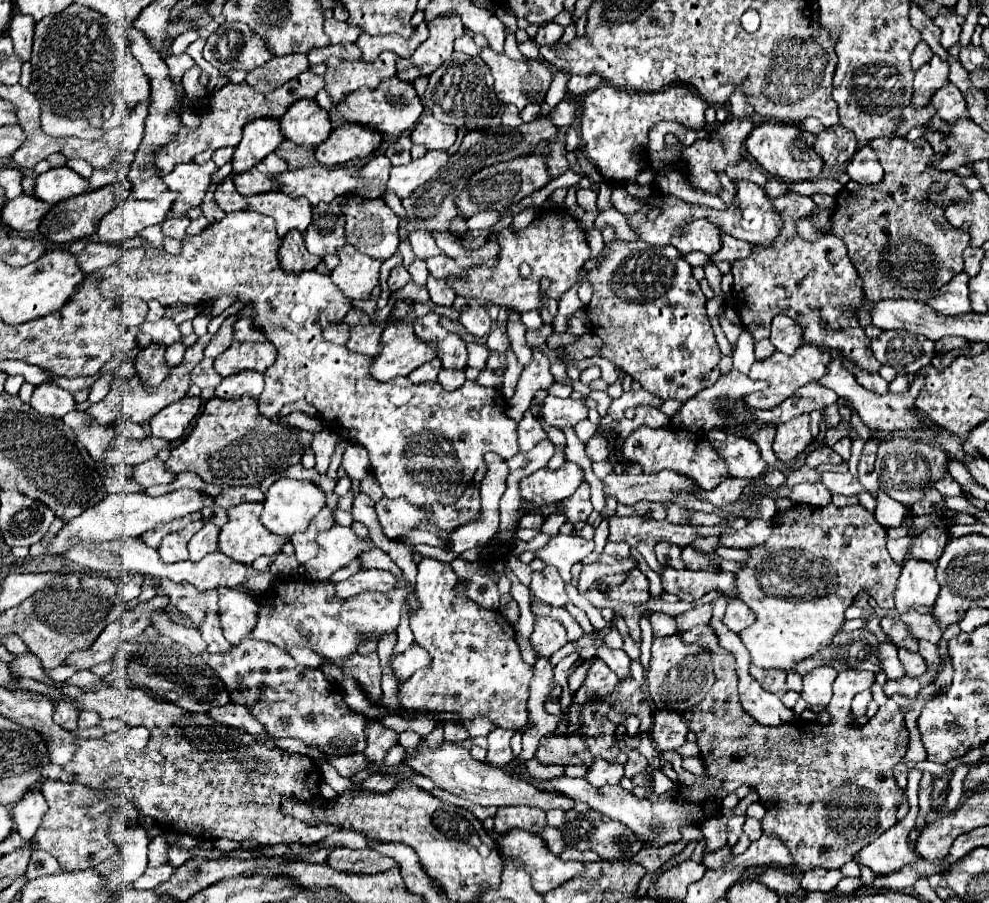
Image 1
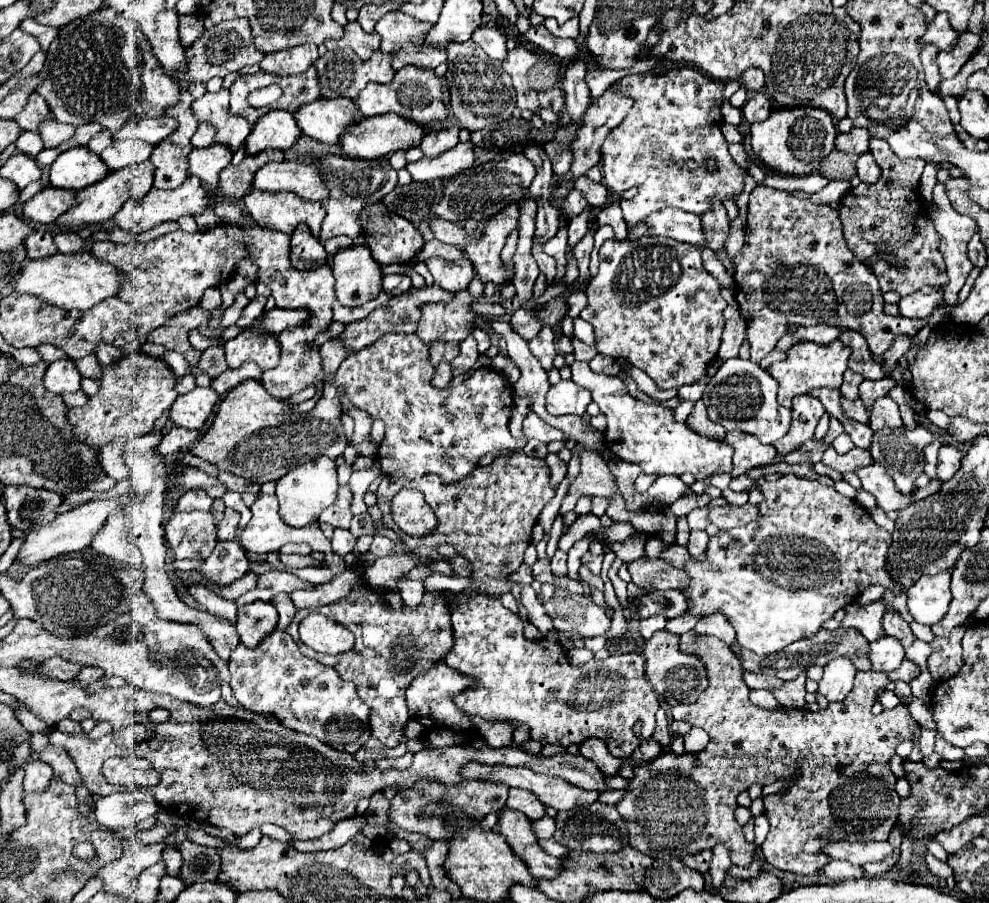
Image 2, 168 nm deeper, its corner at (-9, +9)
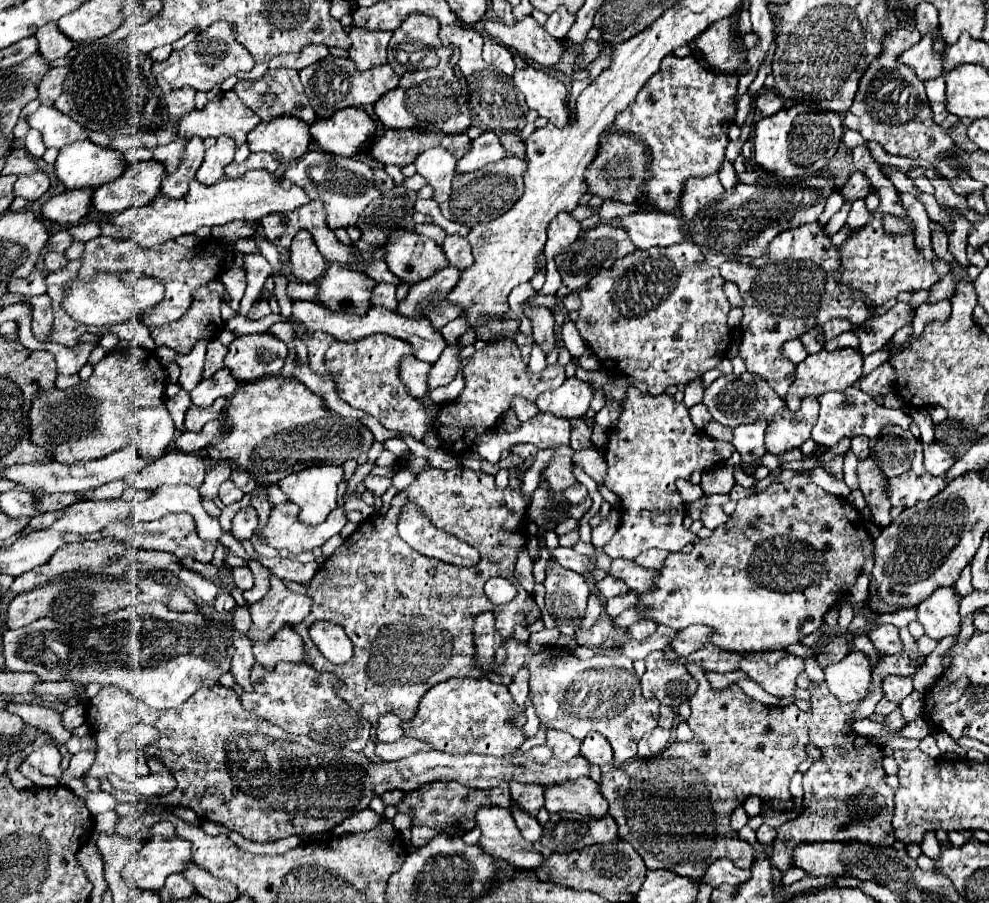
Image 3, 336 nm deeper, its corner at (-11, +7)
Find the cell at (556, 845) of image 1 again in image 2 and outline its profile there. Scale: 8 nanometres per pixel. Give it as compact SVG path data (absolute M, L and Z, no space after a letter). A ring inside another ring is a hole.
M544 816L540 820L534 820L532 822L532 832L534 832L536 838L552 838L552 834L554 834L554 820L548 818L548 816Z

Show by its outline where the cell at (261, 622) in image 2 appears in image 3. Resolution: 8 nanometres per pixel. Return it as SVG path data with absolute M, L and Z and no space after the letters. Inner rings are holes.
M284 624L284 628L272 636L272 640L262 640L262 642L252 642L252 650L256 660L264 668L274 668L276 662L286 660L286 662L296 662L302 660L304 648L300 636L294 632L292 626Z

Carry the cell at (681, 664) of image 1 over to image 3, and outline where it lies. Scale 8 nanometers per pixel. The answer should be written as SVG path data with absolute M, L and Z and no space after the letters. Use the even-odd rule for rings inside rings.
M664 650L650 652L646 656L646 672L642 676L642 694L650 692L660 704L676 710L682 702L696 694L696 678L686 670L686 666L676 660L668 660Z

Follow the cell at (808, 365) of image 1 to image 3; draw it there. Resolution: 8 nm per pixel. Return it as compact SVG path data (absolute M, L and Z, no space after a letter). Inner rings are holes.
M842 348L842 350L820 350L818 354L808 354L804 362L796 366L796 376L792 384L792 392L786 394L784 402L794 412L800 408L800 400L804 396L820 396L824 392L840 392L854 382L858 382L862 376L862 354L854 348Z

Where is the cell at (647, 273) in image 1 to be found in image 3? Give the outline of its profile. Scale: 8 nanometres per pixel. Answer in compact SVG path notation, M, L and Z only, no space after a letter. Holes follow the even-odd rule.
M692 240L668 248L636 250L632 256L616 260L612 268L604 268L604 272L592 276L586 288L578 292L582 306L576 328L608 370L646 382L650 394L656 396L666 392L668 386L688 384L700 378L726 356L732 334L726 324L730 302L724 296L722 284L724 278L718 268L706 264L700 246Z

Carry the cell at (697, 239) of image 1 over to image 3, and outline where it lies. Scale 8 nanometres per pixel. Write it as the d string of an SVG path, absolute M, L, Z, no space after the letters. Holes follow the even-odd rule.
M634 212L618 218L616 222L628 230L632 242L640 250L648 250L652 246L672 246L688 238L688 232L684 232L686 222L666 212Z

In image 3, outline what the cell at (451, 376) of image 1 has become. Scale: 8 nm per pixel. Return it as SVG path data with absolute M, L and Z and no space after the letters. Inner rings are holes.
M406 356L400 364L400 378L406 384L408 392L416 398L422 398L428 394L428 372L432 364L416 360L414 356Z

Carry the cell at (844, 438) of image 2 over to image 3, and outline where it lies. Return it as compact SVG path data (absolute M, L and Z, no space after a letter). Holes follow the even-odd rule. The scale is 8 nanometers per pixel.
M848 450L844 454L844 482L850 488L858 488L858 484L856 484L856 464L858 464L858 458L854 456L852 450Z

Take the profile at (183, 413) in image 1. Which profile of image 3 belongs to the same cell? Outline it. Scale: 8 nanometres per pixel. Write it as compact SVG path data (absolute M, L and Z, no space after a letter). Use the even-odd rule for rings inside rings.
M218 398L212 406L208 408L200 408L196 404L192 404L188 410L186 410L186 418L184 418L184 428L190 430L190 432L200 432L200 428L216 418L222 416L224 412L224 406L226 406L226 398Z

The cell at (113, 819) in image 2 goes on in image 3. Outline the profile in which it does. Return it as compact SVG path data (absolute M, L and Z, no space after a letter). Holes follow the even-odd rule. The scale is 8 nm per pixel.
M92 792L88 798L86 798L86 808L96 816L96 814L102 814L102 812L110 812L114 810L118 804L118 800L108 794L108 792Z

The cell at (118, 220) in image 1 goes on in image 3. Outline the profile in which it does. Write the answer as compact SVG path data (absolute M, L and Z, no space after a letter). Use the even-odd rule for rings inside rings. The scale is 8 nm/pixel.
M260 170L246 172L238 180L222 178L218 184L212 184L212 186L204 186L198 180L192 180L188 194L182 196L180 200L172 200L164 194L158 194L148 206L130 208L116 214L112 224L120 228L124 240L132 240L142 248L152 248L166 240L174 240L180 234L194 234L198 226L212 228L232 220L256 222L266 214L288 212L310 202L308 194L300 186L294 184L290 188L284 188L282 182L284 182L284 176L276 176L274 172L260 172Z

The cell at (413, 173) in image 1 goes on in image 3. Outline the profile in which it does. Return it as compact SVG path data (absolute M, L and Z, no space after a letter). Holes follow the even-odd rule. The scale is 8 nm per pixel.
M486 130L486 132L482 132L482 136L472 140L472 148L458 160L456 172L462 172L462 174L476 172L476 170L484 168L488 162L496 162L504 156L506 156L506 150L500 144L498 136L490 130Z

